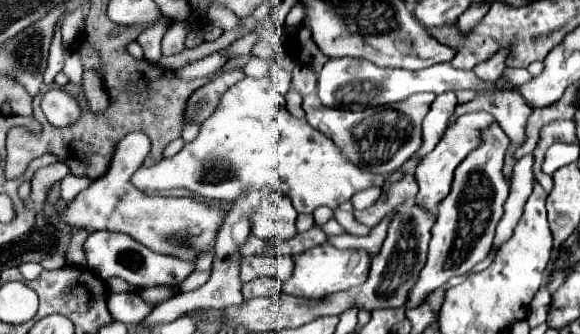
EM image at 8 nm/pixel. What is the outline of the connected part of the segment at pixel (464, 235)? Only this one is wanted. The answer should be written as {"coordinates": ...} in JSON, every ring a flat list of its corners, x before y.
{"coordinates":[[492,125,482,133,484,143,472,151,460,167,456,167,452,189,448,197,438,205,436,225,432,227,432,241,428,251,428,263,420,273,418,283,410,291,406,309,418,307,422,299,432,293,436,287,448,283,452,277,466,275,476,263,480,263,494,239,494,229,504,215,504,201,508,197,508,187,502,177,504,155,508,151,508,137,498,125]]}

